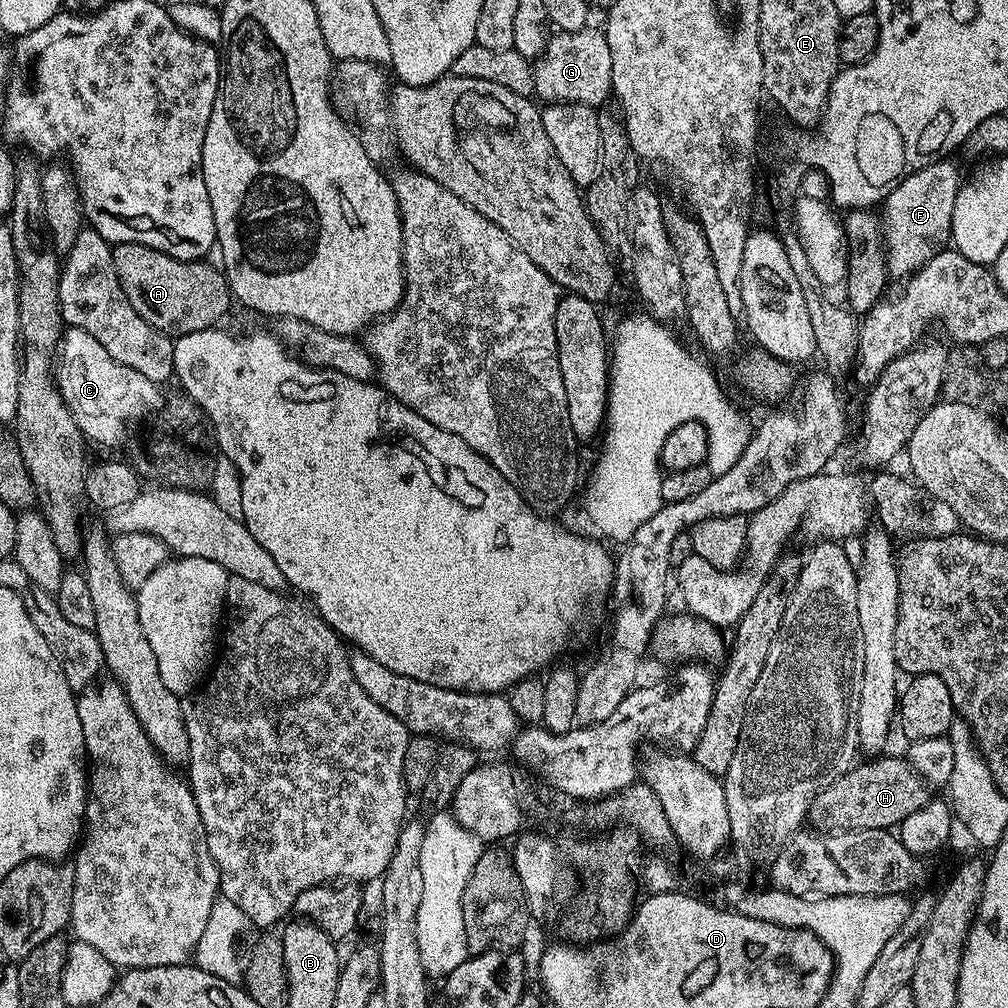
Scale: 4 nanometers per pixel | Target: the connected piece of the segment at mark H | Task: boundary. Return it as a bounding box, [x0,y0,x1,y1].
[810,754,930,832]

